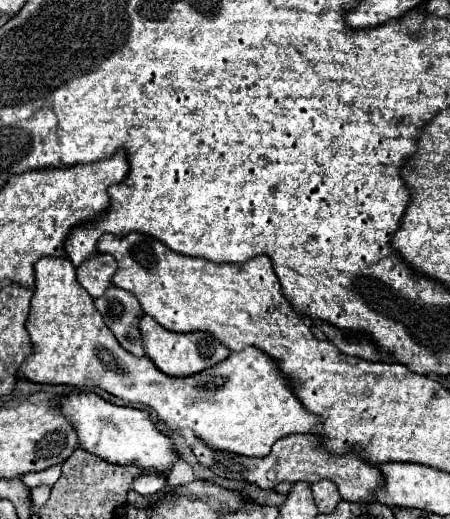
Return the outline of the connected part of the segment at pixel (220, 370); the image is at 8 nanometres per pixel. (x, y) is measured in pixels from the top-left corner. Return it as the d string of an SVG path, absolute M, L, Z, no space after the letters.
M44 257L36 263L36 293L32 297L32 311L28 319L28 333L34 343L34 353L24 361L20 375L34 383L52 383L52 385L72 385L72 387L100 387L112 395L122 397L130 403L150 405L160 421L170 429L192 429L194 435L214 451L232 451L246 457L264 457L272 445L284 435L292 433L310 433L320 417L310 415L302 403L292 395L284 377L276 369L276 363L258 351L256 347L246 347L240 353L230 353L216 367L204 369L188 377L170 377L148 359L134 357L128 353L106 327L102 315L94 307L94 299L84 291L76 281L76 267L68 257Z

